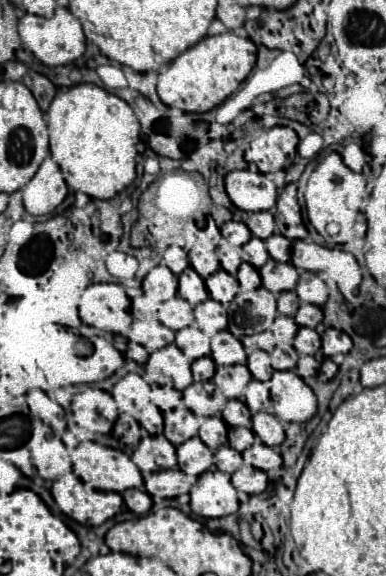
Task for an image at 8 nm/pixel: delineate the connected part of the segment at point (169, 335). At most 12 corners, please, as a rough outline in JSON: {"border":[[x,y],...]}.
{"border":[[133,321],[131,341],[157,351],[173,341],[163,325]]}

